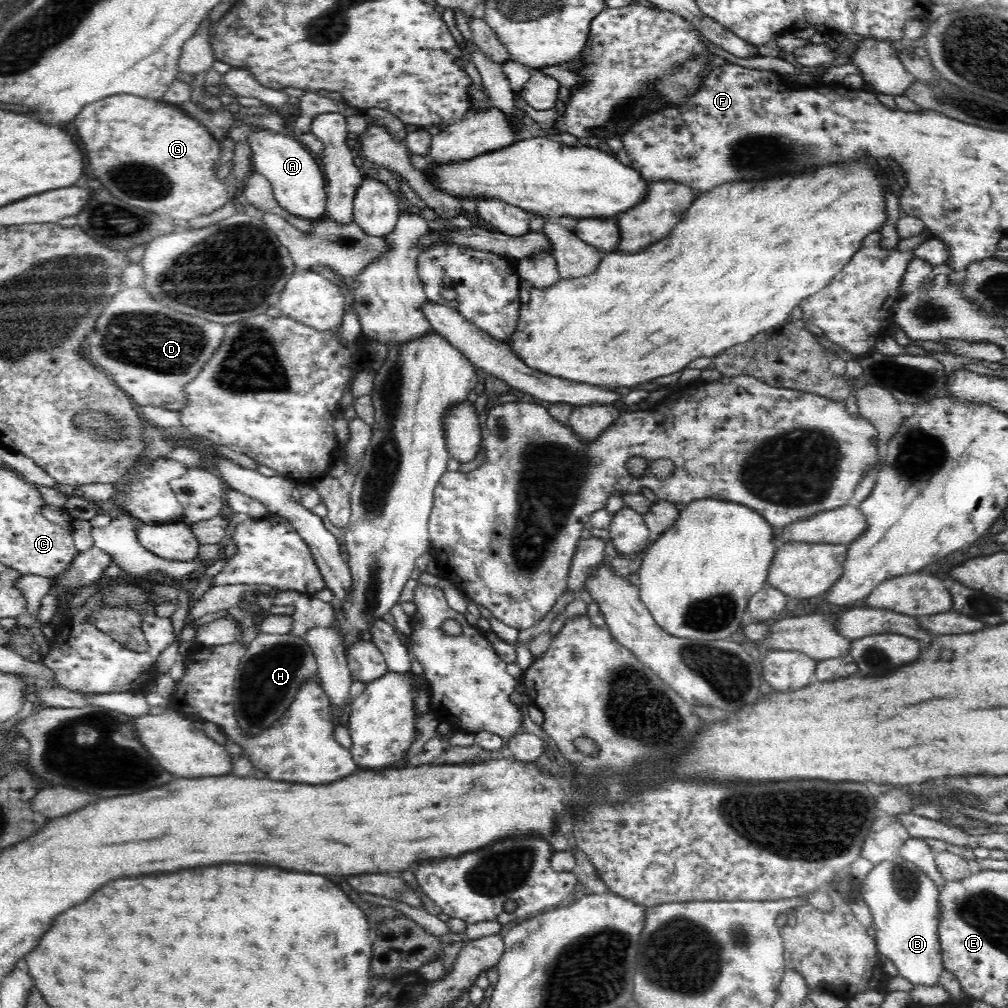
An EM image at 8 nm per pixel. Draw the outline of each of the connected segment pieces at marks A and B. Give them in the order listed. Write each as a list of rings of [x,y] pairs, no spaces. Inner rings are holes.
[[[266,127],[252,128],[248,136],[252,150],[252,169],[267,177],[278,204],[292,215],[308,219],[310,224],[325,216],[327,192],[325,173],[320,170],[318,159],[298,140],[288,133],[278,133]]]
[[[900,850],[889,860],[876,864],[863,880],[862,898],[873,918],[876,950],[894,963],[898,976],[914,985],[935,985],[944,971],[938,938],[938,894],[940,888],[934,881],[900,857]]]

